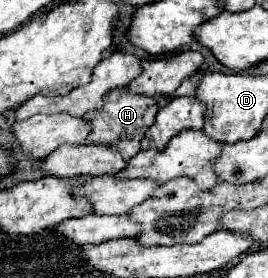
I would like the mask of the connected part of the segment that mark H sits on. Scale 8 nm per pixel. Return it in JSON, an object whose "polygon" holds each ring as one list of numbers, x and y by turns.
{"polygon":[[115,89,103,97,103,103,105,103,103,109,88,112,83,116,83,119,91,121,91,125,93,125,91,133,87,135,87,139,83,143,115,145,115,149,119,149,119,153,123,153,125,159,131,159,133,155,137,155,141,151,141,139,143,139,145,131,153,125,157,111,165,105,165,97,163,95,155,95,155,97,131,95,131,93,127,93,127,89]]}

